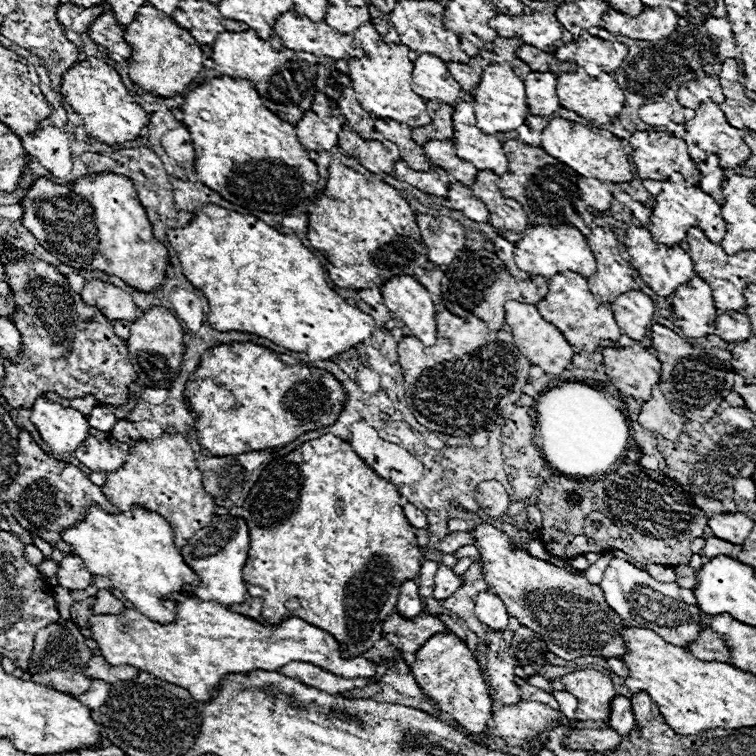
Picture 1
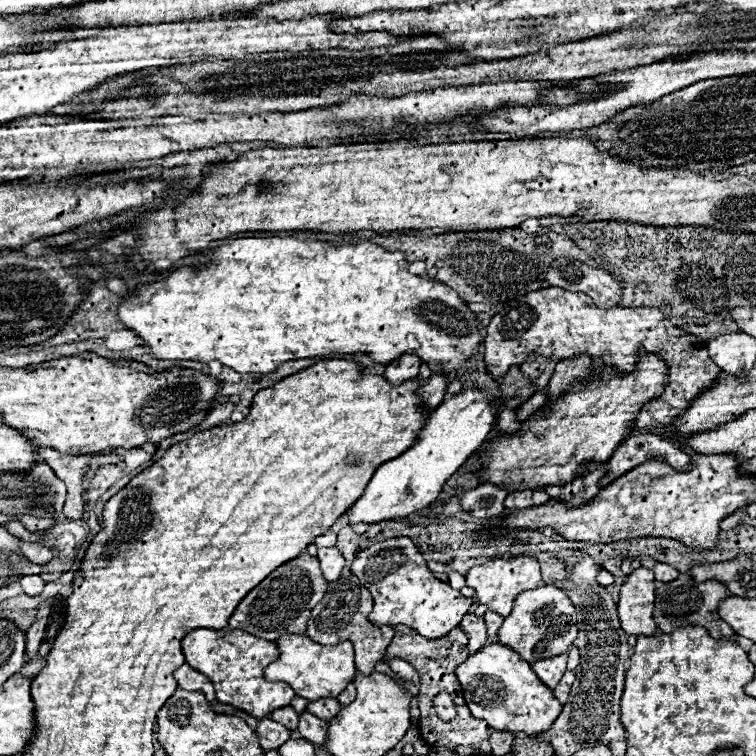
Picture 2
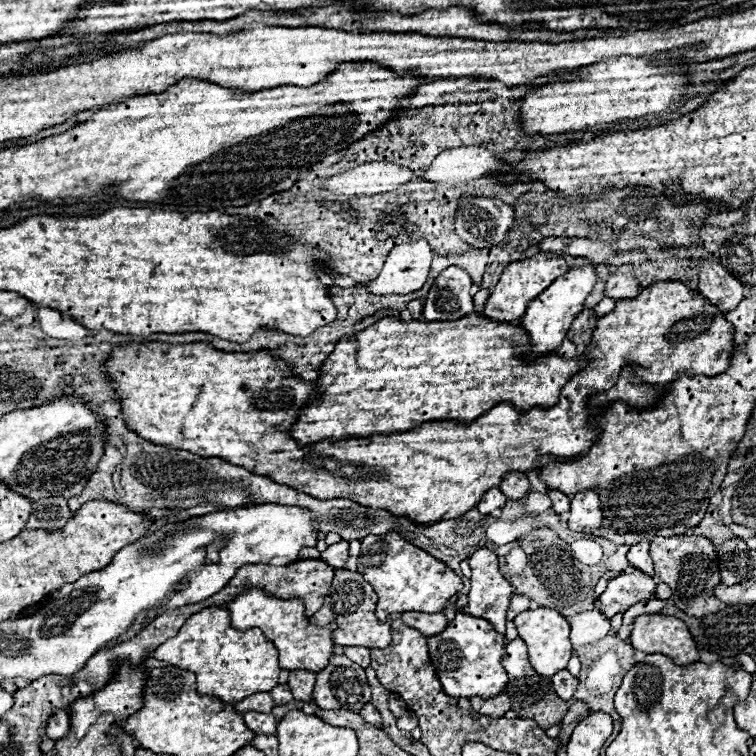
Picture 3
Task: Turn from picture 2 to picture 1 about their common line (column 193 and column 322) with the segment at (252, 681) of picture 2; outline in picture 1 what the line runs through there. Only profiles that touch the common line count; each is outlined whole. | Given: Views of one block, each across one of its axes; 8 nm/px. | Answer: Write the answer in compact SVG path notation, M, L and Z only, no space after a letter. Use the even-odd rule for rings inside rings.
M174 594L176 618L172 624L148 620L144 614L128 608L120 614L96 614L90 618L90 638L98 644L106 662L128 664L170 684L186 688L196 700L210 700L210 692L226 674L250 670L278 670L292 660L310 662L344 678L374 676L374 664L364 656L342 658L338 642L324 630L288 618L278 626L266 626L252 618L230 612L218 602L204 602L196 596Z

